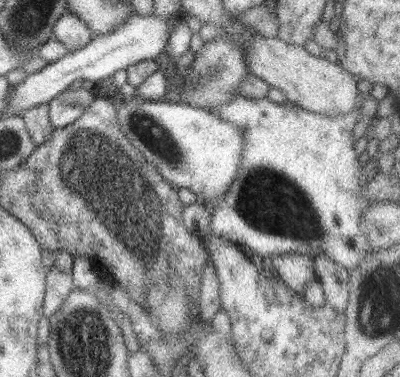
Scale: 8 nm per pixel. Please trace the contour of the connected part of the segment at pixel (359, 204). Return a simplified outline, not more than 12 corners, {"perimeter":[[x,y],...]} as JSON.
{"perimeter":[[238,93],[243,130],[208,234],[264,259],[369,252],[358,111]]}

